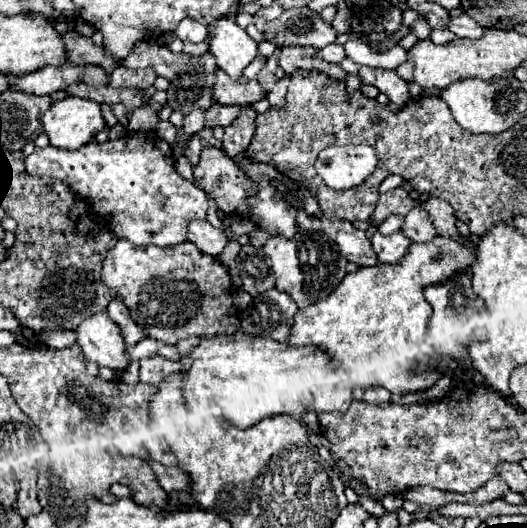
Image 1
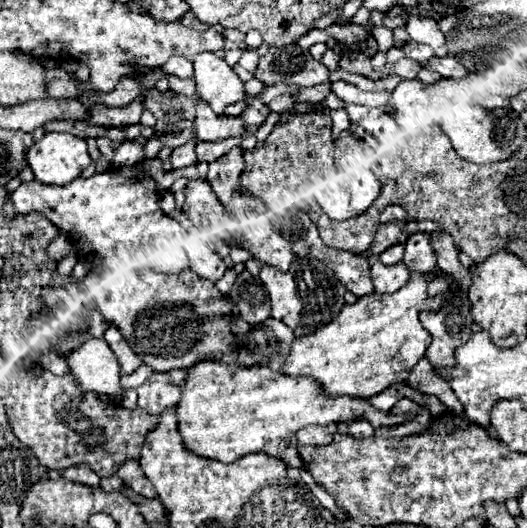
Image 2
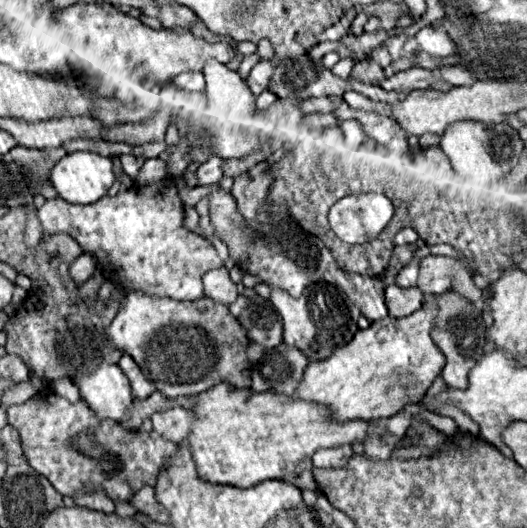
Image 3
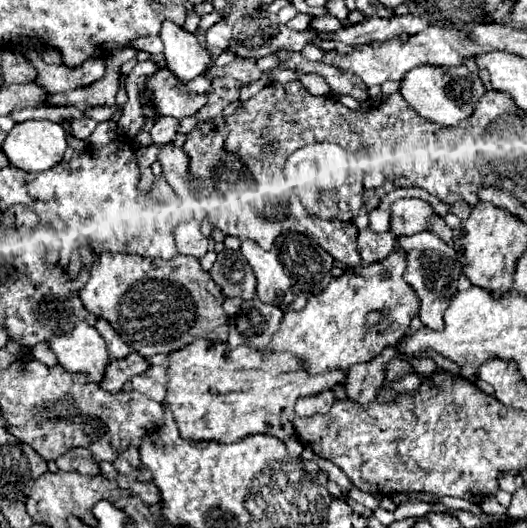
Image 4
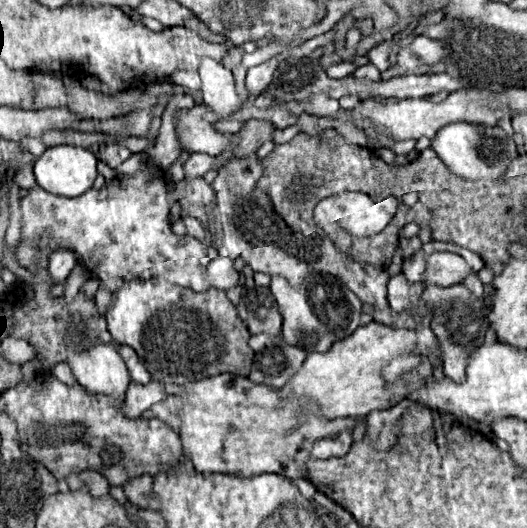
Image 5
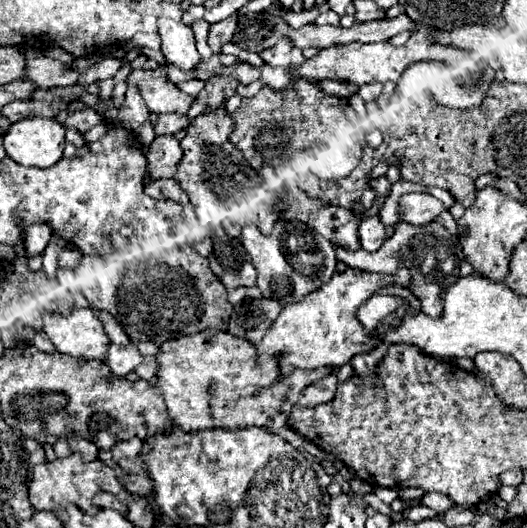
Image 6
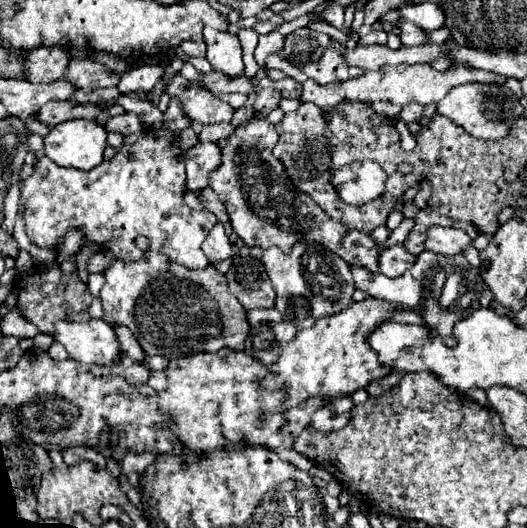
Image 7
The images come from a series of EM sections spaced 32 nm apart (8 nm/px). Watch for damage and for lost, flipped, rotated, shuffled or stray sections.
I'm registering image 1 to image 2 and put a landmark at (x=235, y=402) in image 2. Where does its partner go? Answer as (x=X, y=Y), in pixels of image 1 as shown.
(x=239, y=375)

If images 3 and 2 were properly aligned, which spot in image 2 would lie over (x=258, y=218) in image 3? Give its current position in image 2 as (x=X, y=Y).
(x=233, y=202)

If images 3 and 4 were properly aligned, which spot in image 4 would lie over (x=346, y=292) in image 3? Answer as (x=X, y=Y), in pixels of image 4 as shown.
(x=318, y=240)

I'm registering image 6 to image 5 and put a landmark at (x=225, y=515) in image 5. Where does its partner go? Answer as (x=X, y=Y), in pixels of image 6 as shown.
(x=216, y=472)

